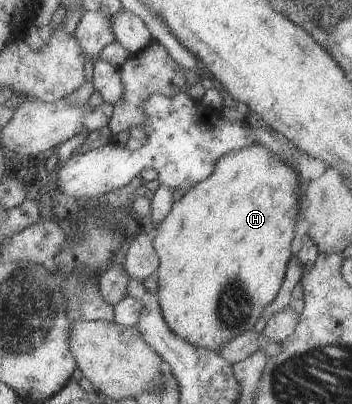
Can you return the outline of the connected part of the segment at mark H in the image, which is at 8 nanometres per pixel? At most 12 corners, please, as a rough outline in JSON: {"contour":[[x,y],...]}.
{"contour":[[220,155],[152,232],[155,296],[215,352],[292,257],[299,176]]}

